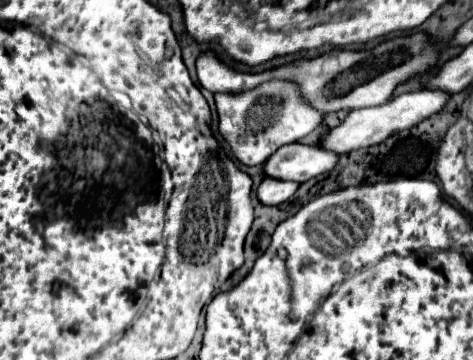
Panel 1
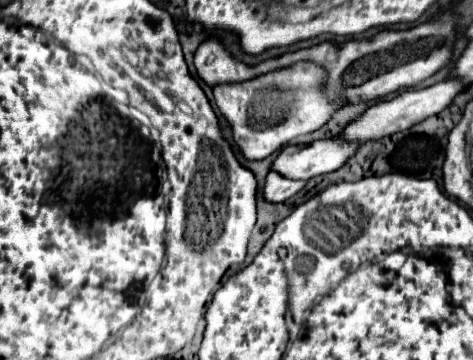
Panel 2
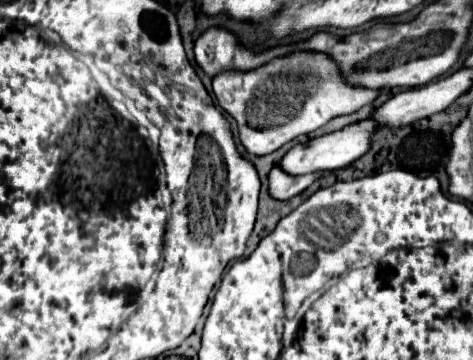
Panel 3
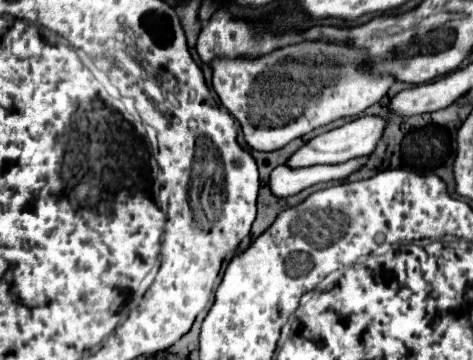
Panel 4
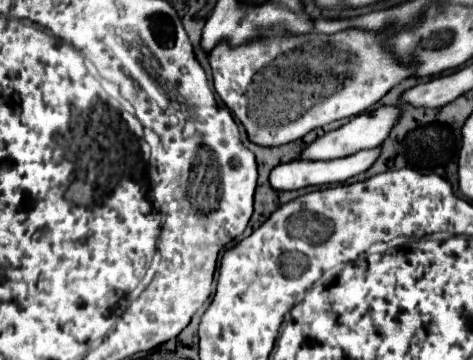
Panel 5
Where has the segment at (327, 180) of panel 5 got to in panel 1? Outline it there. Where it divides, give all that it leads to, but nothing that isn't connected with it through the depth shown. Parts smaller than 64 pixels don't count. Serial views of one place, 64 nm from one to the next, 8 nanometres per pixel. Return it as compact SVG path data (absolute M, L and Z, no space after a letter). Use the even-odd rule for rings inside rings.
M264 178L256 190L256 196L264 206L278 206L278 204L286 202L296 192L296 188L298 188L296 182Z

